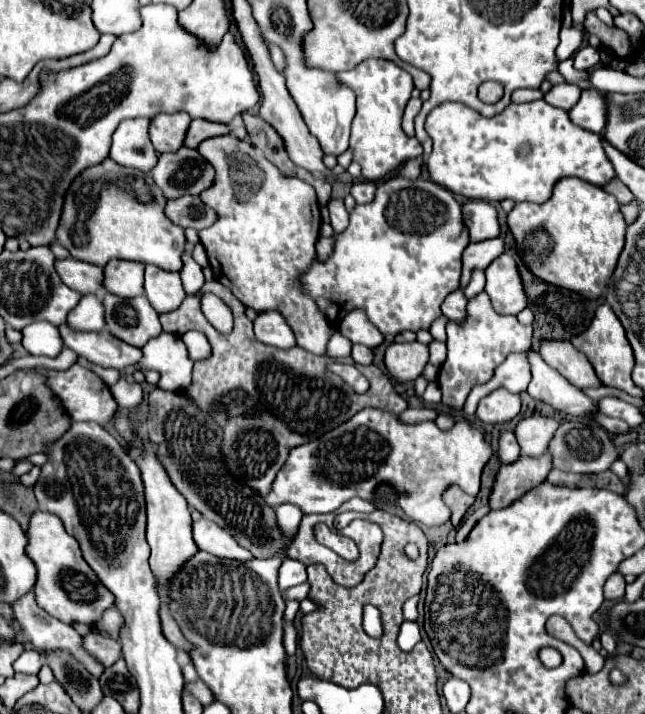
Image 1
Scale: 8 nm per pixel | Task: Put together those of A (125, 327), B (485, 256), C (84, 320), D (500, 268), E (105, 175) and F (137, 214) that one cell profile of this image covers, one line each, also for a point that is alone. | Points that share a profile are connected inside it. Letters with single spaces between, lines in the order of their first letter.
A
B
C
D
E F

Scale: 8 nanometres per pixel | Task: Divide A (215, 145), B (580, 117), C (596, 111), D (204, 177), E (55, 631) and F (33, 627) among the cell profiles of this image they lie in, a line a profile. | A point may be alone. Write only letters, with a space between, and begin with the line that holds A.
A
B C
D
E F

